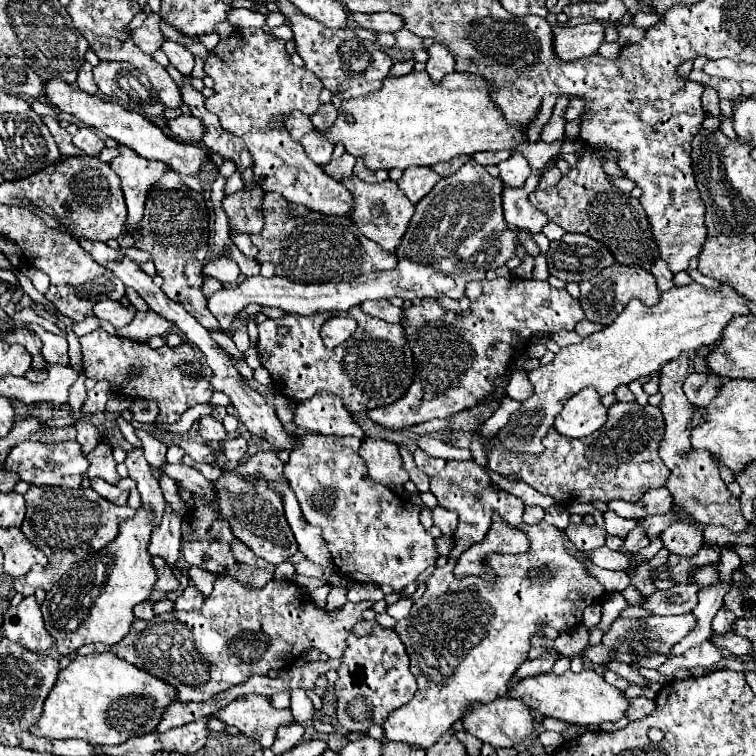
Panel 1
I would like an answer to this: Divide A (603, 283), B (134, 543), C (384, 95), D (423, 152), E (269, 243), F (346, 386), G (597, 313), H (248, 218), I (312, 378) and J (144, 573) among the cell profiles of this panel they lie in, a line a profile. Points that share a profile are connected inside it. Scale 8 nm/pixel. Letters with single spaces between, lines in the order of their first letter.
A G
B J
C D
E
F I
H

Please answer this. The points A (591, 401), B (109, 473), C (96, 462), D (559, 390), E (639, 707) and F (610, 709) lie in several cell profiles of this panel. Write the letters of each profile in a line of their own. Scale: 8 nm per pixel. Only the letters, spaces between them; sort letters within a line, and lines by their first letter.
A
B C
D
E
F

